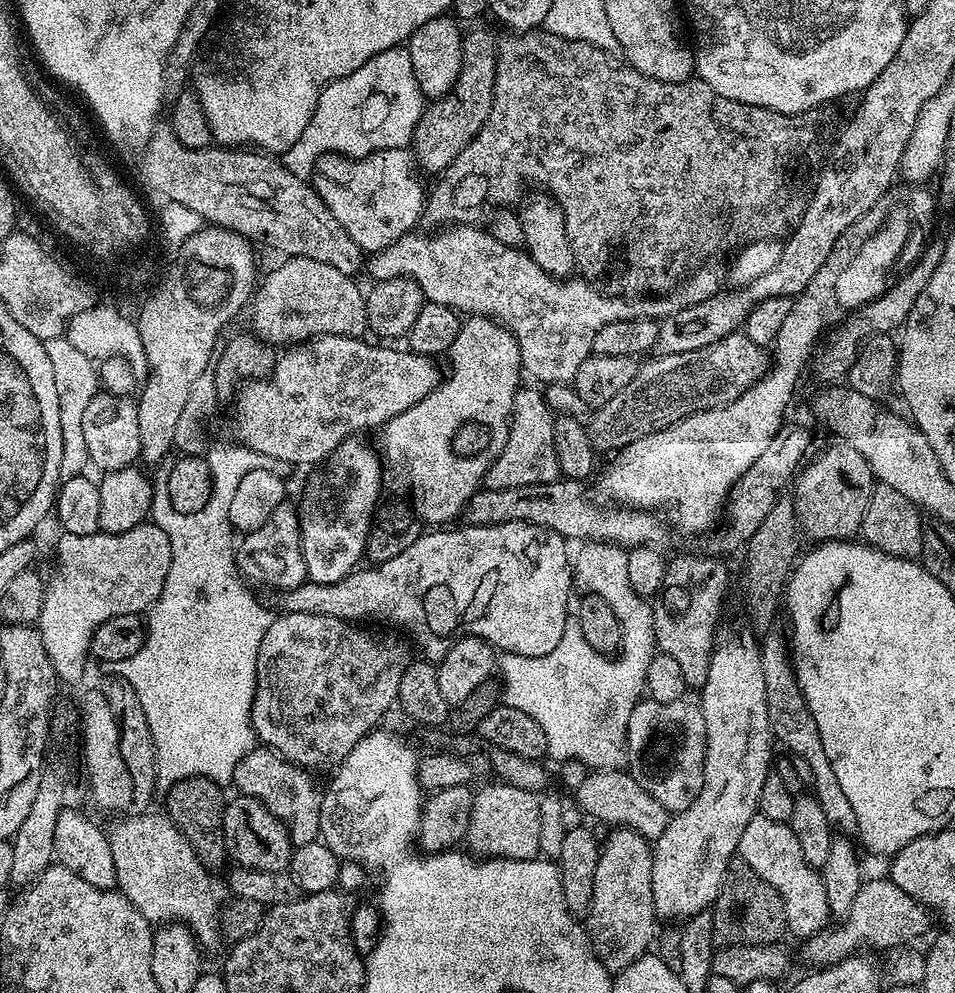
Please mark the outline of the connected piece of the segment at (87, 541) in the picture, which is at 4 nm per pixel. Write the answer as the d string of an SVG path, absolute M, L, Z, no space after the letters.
M145 522L134 526L125 532L95 532L94 534L70 534L69 532L61 531L60 537L56 540L56 569L52 572L52 577L47 577L46 587L44 589L44 600L41 603L41 612L38 619L38 631L42 638L42 646L46 648L46 654L50 658L50 666L54 666L56 671L57 681L68 684L76 684L84 676L84 659L89 659L90 649L92 646L92 638L94 630L106 622L110 618L116 618L118 614L144 614L152 607L152 603L158 598L158 594L162 594L162 586L166 574L170 570L170 562L172 555L170 554L170 538L166 538L166 532L159 528L156 524Z

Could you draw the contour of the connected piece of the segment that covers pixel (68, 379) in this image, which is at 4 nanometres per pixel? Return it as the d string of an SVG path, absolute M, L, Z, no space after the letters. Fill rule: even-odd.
M55 336L44 341L46 356L53 367L54 386L57 388L59 421L62 429L62 459L59 466L61 481L81 475L89 465L86 438L82 435L82 417L90 399L96 395L99 387L99 375L95 363L81 354L67 340L67 337Z

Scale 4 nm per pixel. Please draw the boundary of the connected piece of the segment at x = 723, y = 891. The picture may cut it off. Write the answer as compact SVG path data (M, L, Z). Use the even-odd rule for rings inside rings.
M743 862L729 864L716 903L712 905L713 938L720 946L730 944L775 944L783 941L788 923L782 914L782 898L770 882L762 882Z

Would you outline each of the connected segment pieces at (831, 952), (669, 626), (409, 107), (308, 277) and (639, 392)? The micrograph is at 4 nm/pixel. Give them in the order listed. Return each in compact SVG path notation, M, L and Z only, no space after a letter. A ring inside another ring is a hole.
M868 878L868 879L865 879L863 883L861 884L860 889L857 892L857 897L854 898L853 906L850 908L850 912L848 916L845 917L844 919L841 919L839 923L836 924L838 925L837 928L832 928L833 926L825 927L823 932L818 932L816 933L815 936L809 936L807 937L807 939L803 941L804 960L808 964L812 964L808 966L811 966L813 969L829 968L829 966L831 966L832 964L837 964L838 962L842 962L848 956L857 955L857 953L859 953L861 950L872 950L868 948L892 948L893 947L892 949L895 949L897 946L908 946L908 945L911 945L913 941L915 941L915 940L912 940L915 938L915 936L922 935L923 932L926 931L927 928L931 926L932 920L934 924L933 913L929 911L929 909L925 908L924 905L918 903L918 901L915 900L914 898L910 898L910 894L906 894L906 890L901 890L900 887L897 886L895 882L891 880L890 878L884 878L884 880L870 880L870 878Z
M701 554L701 556L676 556L668 560L668 569L664 575L664 581L660 587L658 595L652 604L652 613L654 614L654 634L656 635L656 648L661 652L670 654L674 662L678 662L678 667L682 670L682 678L689 689L699 690L706 686L706 674L710 674L710 658L712 657L713 647L718 639L718 627L716 623L720 620L720 607L724 604L724 595L728 592L728 568L724 565L725 561L718 556Z
M407 47L382 50L382 54L374 54L365 64L358 66L358 70L332 80L320 90L318 106L314 106L314 114L306 130L302 130L302 138L298 138L298 142L294 142L294 146L290 146L287 152L283 153L282 163L294 175L308 178L313 175L316 161L330 152L359 158L369 156L379 148L408 148L412 144L412 135L425 107L426 98L420 92L418 82L414 78L414 66L410 66Z
M289 256L280 261L264 281L259 281L250 300L251 331L265 344L291 346L313 336L363 337L369 331L366 296L353 277L311 258Z
M740 330L731 332L717 344L702 346L698 350L665 356L656 354L648 359L637 367L634 382L630 382L626 390L614 394L610 402L591 413L592 421L587 421L586 427L597 453L615 453L630 442L662 430L684 416L707 408L721 408L742 395L745 388L755 384L770 367L769 353L750 342Z

